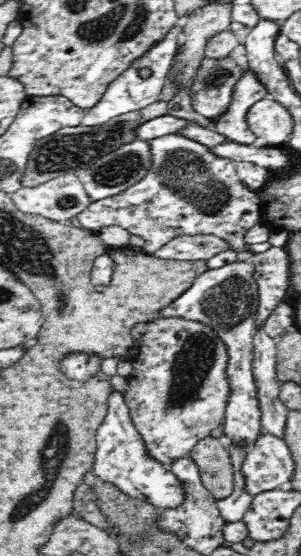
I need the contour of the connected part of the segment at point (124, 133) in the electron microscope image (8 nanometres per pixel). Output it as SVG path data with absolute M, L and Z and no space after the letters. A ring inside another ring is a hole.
M158 101L139 111L127 112L108 120L105 124L96 127L75 126L58 130L55 135L50 135L38 141L34 150L29 154L27 172L21 176L21 186L30 187L47 182L52 178L67 173L78 173L85 170L95 159L115 152L121 145L130 144L138 139L135 128L149 122L151 118L167 114L168 104Z

